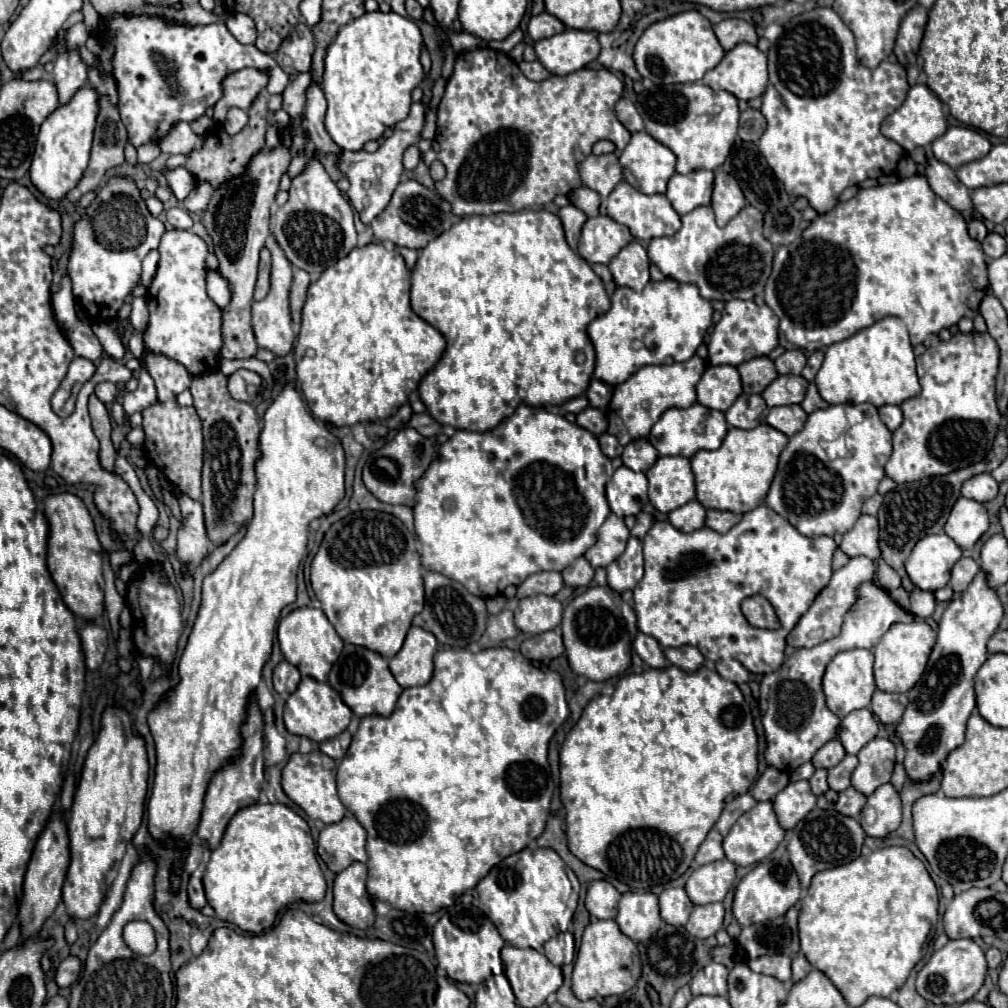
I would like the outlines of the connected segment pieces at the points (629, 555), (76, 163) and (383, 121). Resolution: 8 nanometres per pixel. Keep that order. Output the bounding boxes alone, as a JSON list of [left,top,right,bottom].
[[606,537,644,593],[30,85,98,201],[322,11,424,151]]

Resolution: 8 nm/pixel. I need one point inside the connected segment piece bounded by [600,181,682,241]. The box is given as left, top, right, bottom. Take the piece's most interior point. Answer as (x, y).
(647, 216)

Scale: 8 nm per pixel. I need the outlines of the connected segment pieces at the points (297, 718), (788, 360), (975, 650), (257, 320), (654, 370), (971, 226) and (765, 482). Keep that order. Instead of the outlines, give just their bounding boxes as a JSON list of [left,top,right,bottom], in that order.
[[284,677,352,743],[774,349,806,375],[896,571,1002,781],[252,239,296,357],[608,357,706,439],[968,219,988,241],[692,423,788,513]]

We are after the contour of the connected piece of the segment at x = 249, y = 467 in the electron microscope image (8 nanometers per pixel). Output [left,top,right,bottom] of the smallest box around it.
[190,371,260,549]

